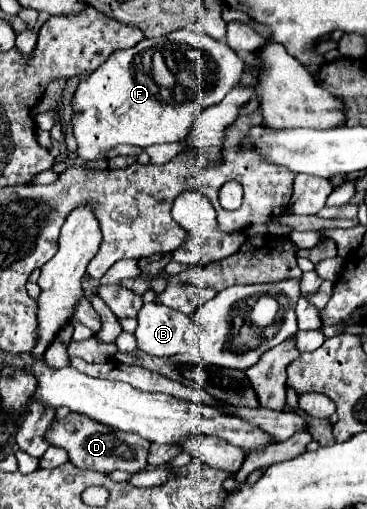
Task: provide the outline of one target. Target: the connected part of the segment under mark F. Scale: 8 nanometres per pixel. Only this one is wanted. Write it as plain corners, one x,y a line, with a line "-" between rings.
182,28
160,38
144,38
128,50
118,50
108,58
106,64
78,84
78,90
72,98
72,132
78,144
76,154
84,162
98,162
106,160
106,152
120,144
146,148
152,144
166,144
186,138
188,130
192,130
198,114
206,106
220,104
230,90
240,86
244,70
246,64
226,42
194,28

